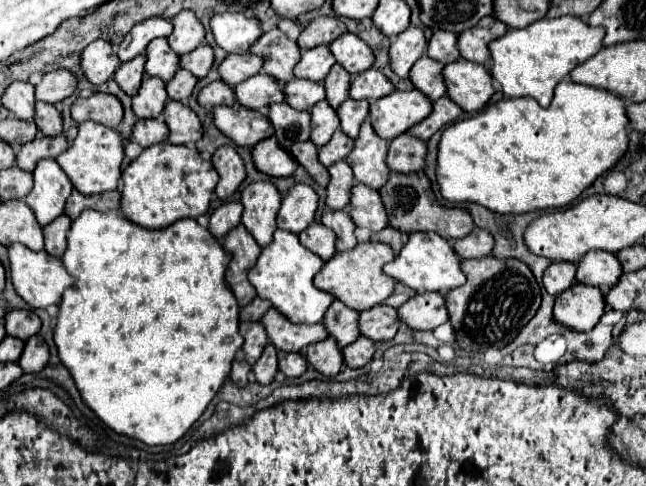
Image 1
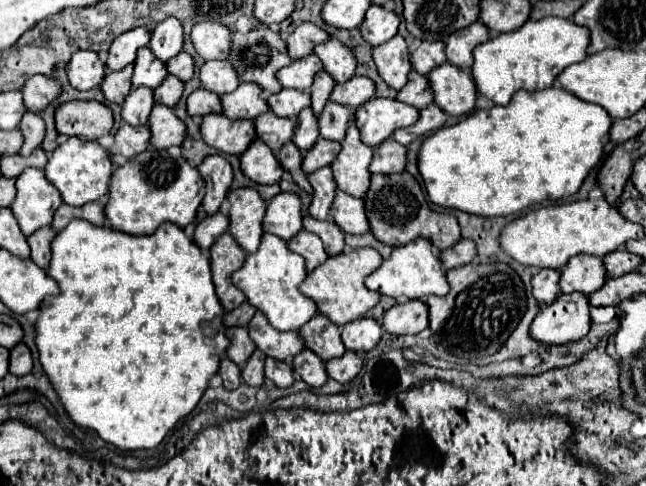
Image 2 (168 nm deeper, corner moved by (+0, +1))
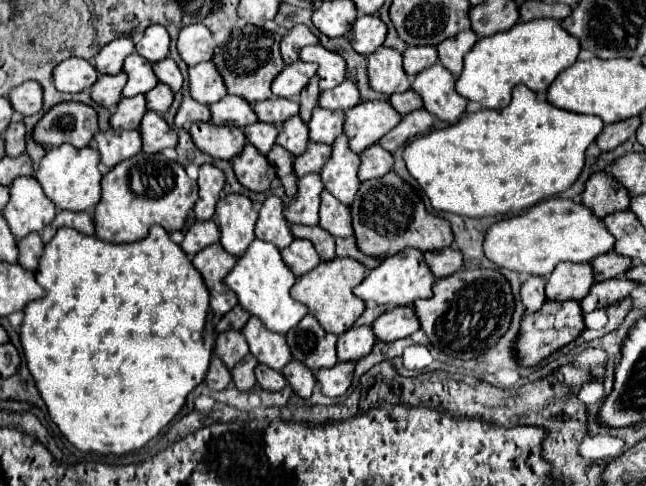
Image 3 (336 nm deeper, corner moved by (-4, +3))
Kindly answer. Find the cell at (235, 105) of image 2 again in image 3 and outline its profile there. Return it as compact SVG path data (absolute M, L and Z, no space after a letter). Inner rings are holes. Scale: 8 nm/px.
M227 94L219 102L211 104L211 114L215 124L229 124L229 126L239 126L245 128L247 124L257 122L257 114L253 112L253 106L247 100L241 100L241 96Z

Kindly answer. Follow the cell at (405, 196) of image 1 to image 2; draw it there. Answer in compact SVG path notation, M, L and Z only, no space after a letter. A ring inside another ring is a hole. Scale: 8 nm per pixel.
M409 172L371 176L371 186L363 202L365 202L365 214L369 218L371 234L379 242L389 244L391 248L405 246L415 238L427 238L437 250L445 250L451 248L461 238L457 218L453 218L451 214L433 212L425 202L419 182Z

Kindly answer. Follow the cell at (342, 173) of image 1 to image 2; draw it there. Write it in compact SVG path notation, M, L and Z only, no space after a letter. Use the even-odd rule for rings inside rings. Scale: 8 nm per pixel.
M329 166L315 170L313 174L309 174L309 182L313 186L313 198L311 198L311 206L309 206L309 214L315 220L327 220L329 216L329 206L333 202L333 194L335 194L335 186L333 186L333 174L329 170Z

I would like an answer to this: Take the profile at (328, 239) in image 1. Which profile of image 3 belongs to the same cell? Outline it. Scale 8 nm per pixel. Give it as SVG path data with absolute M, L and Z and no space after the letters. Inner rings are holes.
M293 240L287 248L281 250L281 256L291 266L295 276L307 274L321 262L317 252L313 252L313 244L309 244L309 240Z

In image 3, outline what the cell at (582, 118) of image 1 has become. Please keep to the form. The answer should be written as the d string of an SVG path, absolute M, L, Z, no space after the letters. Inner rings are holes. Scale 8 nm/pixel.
M517 86L517 88L513 88L513 100L511 100L511 104L507 108L479 110L479 112L463 116L459 122L455 122L455 124L451 124L451 126L447 126L443 130L433 130L433 132L429 132L425 136L419 136L405 148L403 158L405 158L409 174L421 184L423 192L429 196L431 206L435 210L455 212L459 216L471 216L471 218L497 216L497 214L515 214L515 212L521 212L521 210L529 208L529 206L537 204L543 198L549 198L549 196L555 196L559 192L565 192L579 178L579 174L581 174L581 170L585 166L585 150L589 148L589 144L595 142L595 138L601 134L601 130L603 130L603 120L597 120L597 116L577 116L577 112L561 112L561 108L553 108L553 104L549 104L547 100L539 102L539 96L535 96L529 88Z

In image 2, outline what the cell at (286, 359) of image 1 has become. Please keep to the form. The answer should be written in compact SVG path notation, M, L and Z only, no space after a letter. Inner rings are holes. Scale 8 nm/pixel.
M267 358L265 360L265 378L269 378L277 388L287 388L293 384L293 370L285 362Z

